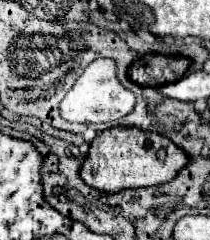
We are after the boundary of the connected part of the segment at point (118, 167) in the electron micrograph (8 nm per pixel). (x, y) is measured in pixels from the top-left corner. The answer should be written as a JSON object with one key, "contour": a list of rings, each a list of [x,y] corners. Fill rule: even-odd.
{"contour":[[[108,128],[96,136],[90,144],[90,152],[80,170],[82,180],[102,192],[120,192],[126,188],[148,188],[170,182],[192,158],[186,150],[174,144],[170,138],[158,132],[146,132],[140,128]]]}

